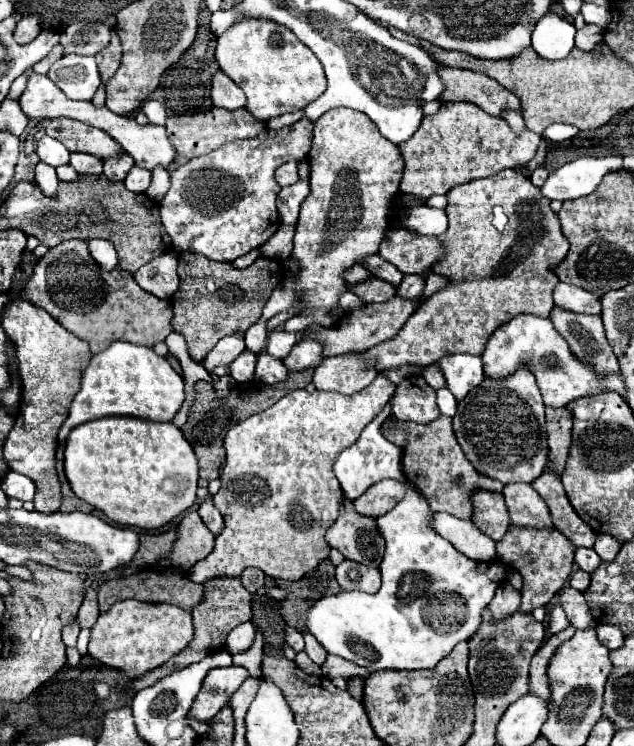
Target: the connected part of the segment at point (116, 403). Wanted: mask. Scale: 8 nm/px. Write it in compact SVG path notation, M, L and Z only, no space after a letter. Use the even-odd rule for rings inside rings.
M111 342L99 354L93 354L89 366L83 370L81 390L71 402L69 416L59 430L59 442L65 442L69 430L77 424L103 416L137 416L155 422L173 420L183 404L183 378L177 374L167 358L155 354L153 348L133 342Z

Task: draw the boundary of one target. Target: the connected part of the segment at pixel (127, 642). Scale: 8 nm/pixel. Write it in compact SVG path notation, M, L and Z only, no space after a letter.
M121 600L103 612L91 628L89 654L105 666L123 670L129 678L139 678L145 672L165 664L173 654L179 654L191 638L193 626L189 612L171 604Z

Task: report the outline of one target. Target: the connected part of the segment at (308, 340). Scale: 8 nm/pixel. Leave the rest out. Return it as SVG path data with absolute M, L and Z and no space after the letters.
M309 324L305 330L299 332L297 344L289 352L289 356L283 360L283 364L289 372L301 372L301 370L307 370L307 368L321 366L321 362L325 360L323 344L317 338L317 334L321 330L323 330L323 326Z

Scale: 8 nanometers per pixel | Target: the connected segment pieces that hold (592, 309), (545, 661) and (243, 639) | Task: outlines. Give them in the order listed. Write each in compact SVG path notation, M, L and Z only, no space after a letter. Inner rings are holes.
M563 282L555 286L553 302L557 308L563 308L569 312L579 312L579 314L599 314L601 312L601 304L595 298L595 294L579 286L569 286Z
M569 626L567 630L551 636L539 650L537 654L533 656L533 662L531 662L531 672L529 672L529 686L531 686L531 692L533 694L539 694L541 698L549 698L551 696L551 690L549 690L549 676L547 676L547 666L549 666L549 660L551 656L555 654L555 650L567 642L569 638L573 638L575 634L575 628Z
M251 622L241 624L239 628L233 628L227 636L227 652L229 654L241 654L245 648L249 648L255 640L255 626Z

